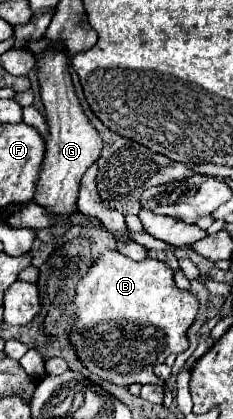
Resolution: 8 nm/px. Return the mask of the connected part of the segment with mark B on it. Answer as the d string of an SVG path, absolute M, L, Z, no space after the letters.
M104 250L92 262L90 270L76 284L74 304L76 312L68 328L68 344L76 350L76 356L84 368L116 386L160 384L160 380L154 376L154 366L164 364L166 356L180 354L188 348L186 332L198 314L198 300L190 292L176 288L170 266L154 258L136 262L118 250Z

